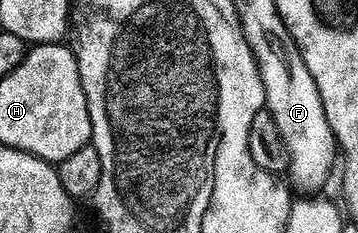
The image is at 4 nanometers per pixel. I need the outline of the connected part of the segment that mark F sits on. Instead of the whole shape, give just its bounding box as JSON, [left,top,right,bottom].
[254,55,336,193]

